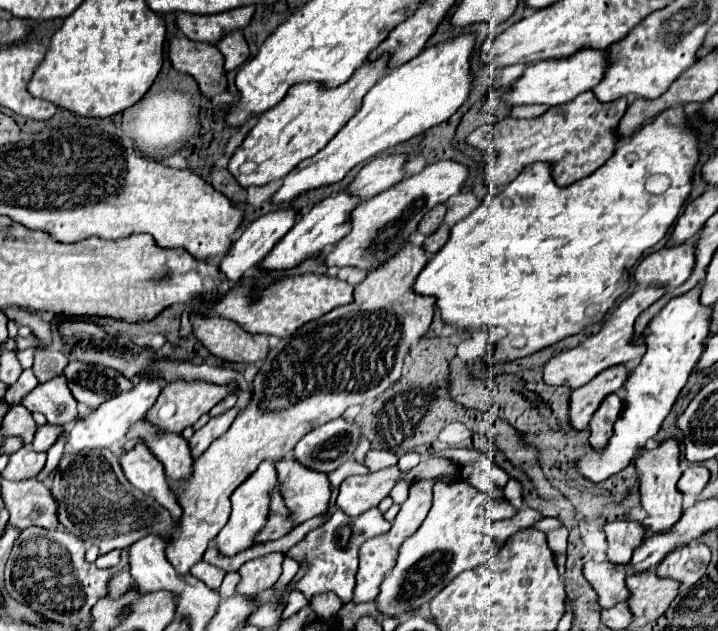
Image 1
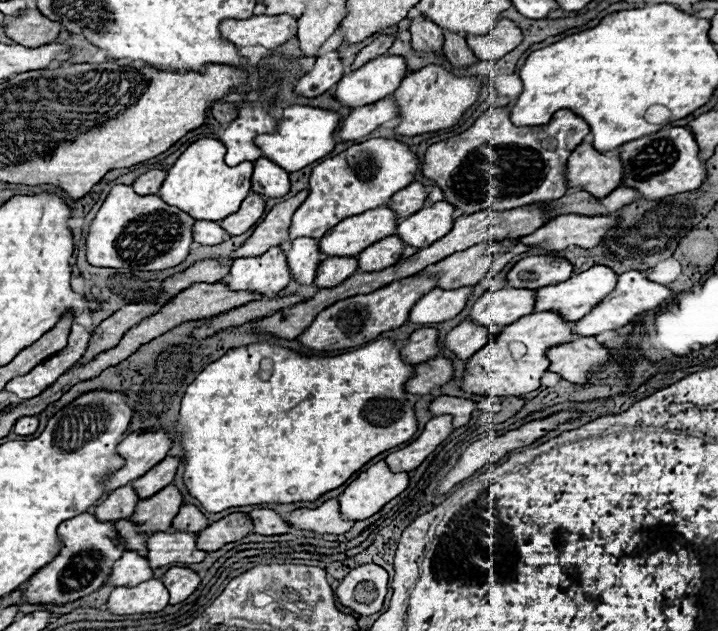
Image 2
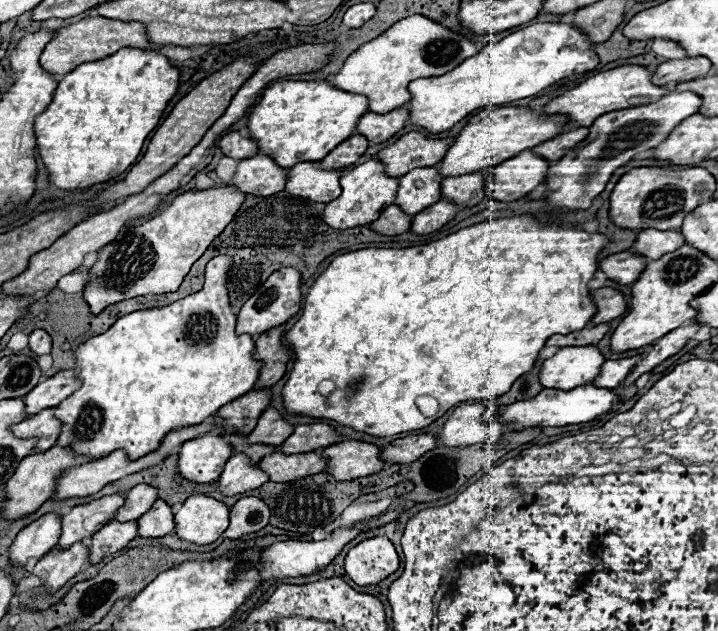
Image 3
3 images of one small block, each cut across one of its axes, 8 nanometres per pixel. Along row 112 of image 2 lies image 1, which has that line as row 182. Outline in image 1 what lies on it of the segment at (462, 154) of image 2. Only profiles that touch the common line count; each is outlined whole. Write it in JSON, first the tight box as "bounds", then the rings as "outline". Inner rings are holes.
{"bounds":[466,92,626,190],"outline":[[[584,92],[572,102],[552,106],[546,114],[534,120],[504,118],[496,124],[480,126],[466,138],[466,144],[484,152],[484,176],[490,190],[504,188],[520,174],[522,168],[534,162],[548,162],[552,166],[552,180],[558,186],[570,186],[596,172],[614,154],[618,144],[614,128],[626,108],[626,98],[600,106],[592,92]]]}

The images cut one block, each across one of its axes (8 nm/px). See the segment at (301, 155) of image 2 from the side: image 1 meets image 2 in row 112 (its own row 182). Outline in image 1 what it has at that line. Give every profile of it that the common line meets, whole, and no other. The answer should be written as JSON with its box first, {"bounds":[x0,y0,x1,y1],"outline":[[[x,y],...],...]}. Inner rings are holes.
{"bounds":[270,34,474,204],"outline":[[[464,34],[452,40],[446,40],[438,46],[432,46],[420,52],[410,62],[384,74],[366,96],[362,98],[362,108],[358,114],[328,142],[320,154],[306,158],[296,166],[286,178],[280,190],[270,198],[272,204],[292,204],[300,194],[314,188],[330,186],[340,182],[356,164],[376,156],[378,152],[396,146],[412,136],[424,134],[428,128],[448,120],[468,98],[472,88],[470,74],[470,54],[474,48],[474,36]]]}

